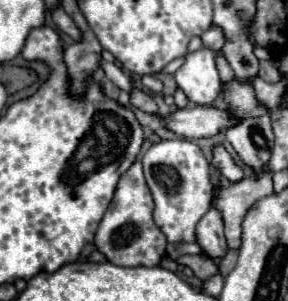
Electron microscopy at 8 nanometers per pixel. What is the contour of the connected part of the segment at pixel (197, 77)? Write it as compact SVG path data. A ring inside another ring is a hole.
M199 48L185 56L183 66L173 74L179 88L195 104L207 106L221 92L221 78L215 66L219 52L211 48Z

